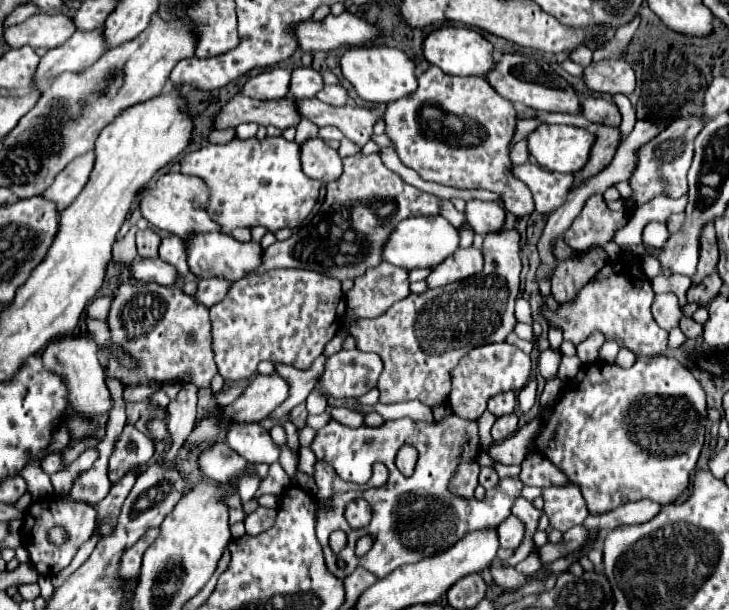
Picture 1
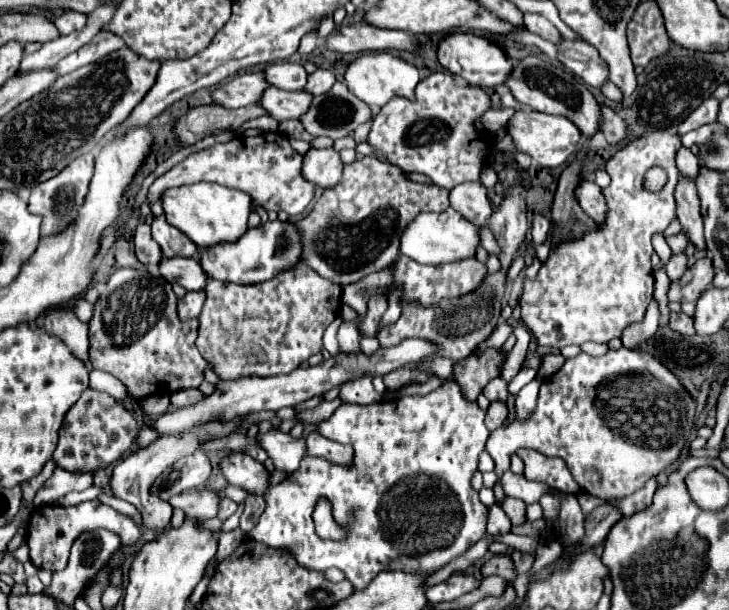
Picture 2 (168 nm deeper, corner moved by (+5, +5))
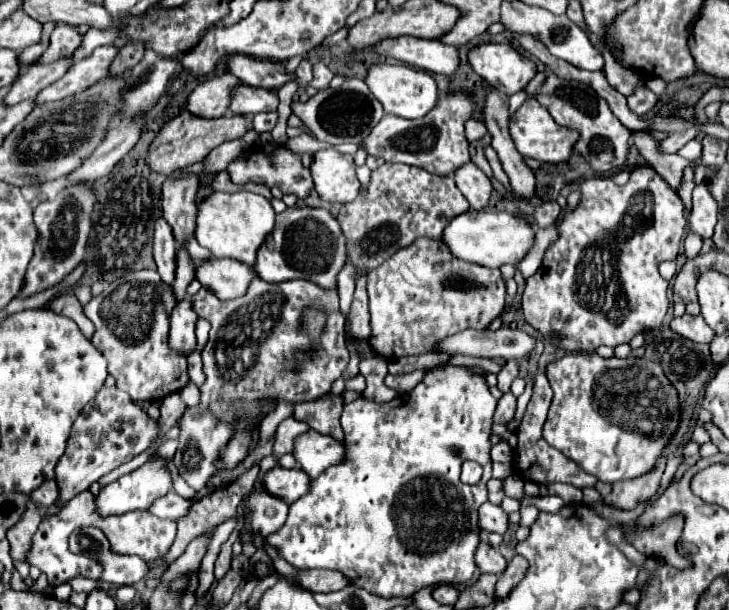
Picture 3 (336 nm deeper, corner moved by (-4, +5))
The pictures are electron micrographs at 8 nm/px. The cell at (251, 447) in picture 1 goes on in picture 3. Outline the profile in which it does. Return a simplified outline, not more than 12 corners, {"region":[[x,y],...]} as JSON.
{"region":[[310,429],[292,455],[310,479],[342,461],[344,443]]}

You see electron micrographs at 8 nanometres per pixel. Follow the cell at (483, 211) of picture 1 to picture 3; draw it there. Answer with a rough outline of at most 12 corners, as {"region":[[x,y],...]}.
{"region":[[474,163],[454,181],[472,209],[490,209],[492,183]]}

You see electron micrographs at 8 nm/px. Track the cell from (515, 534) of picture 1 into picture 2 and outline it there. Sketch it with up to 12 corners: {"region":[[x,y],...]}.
{"region":[[501,505],[489,507],[487,533],[497,537],[511,529]]}

